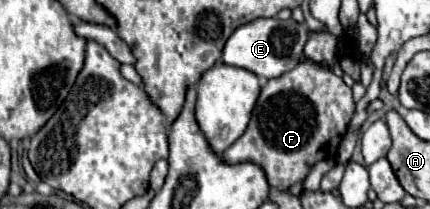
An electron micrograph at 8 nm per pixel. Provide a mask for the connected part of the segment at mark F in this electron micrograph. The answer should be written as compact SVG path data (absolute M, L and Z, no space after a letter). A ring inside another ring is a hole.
M304 59L292 71L266 81L244 135L234 141L222 157L226 163L254 161L266 171L270 187L288 189L304 181L314 163L330 157L330 145L332 157L336 157L354 109L352 87L330 67Z

